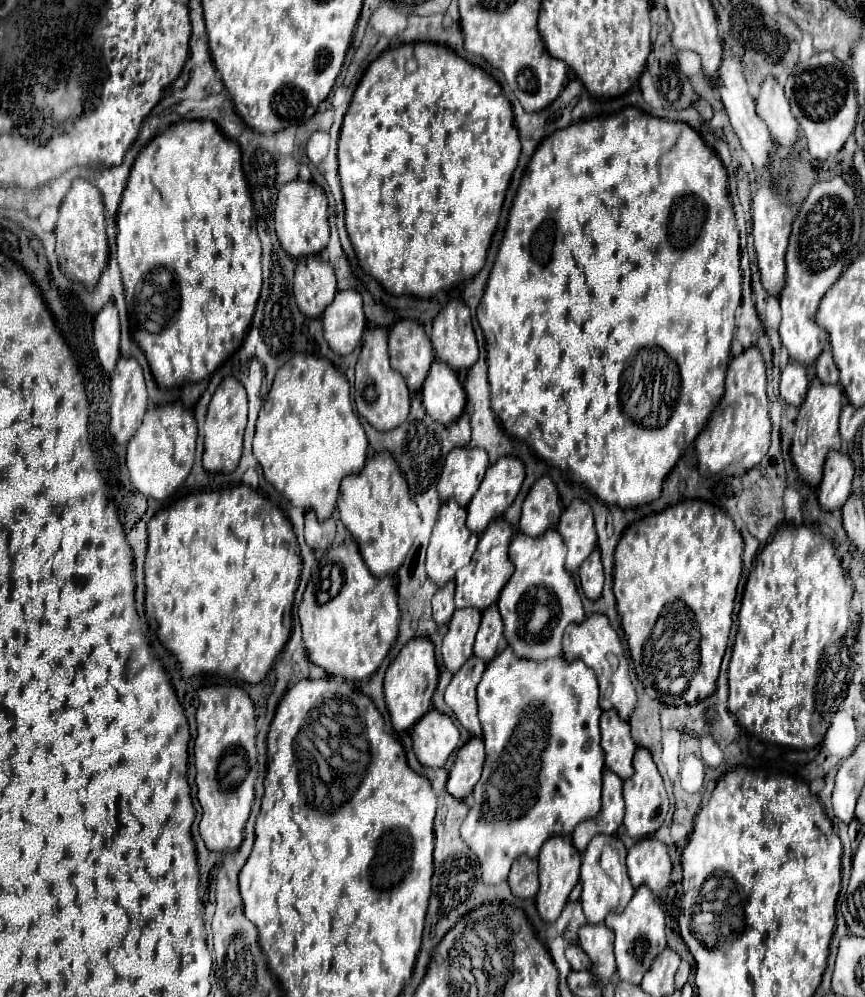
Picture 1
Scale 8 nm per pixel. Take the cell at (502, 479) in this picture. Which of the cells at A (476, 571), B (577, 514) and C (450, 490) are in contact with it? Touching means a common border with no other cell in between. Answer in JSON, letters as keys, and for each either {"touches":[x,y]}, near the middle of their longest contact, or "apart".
{"A":{"touches":[489,525]},"B":"apart","C":{"touches":[478,486]}}

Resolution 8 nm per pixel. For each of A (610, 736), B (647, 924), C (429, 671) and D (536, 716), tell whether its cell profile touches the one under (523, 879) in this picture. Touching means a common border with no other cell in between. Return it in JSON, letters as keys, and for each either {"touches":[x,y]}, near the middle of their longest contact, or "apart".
{"A":"apart","B":"apart","C":"apart","D":{"touches":[516,860]}}

